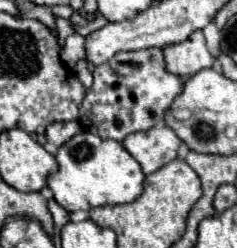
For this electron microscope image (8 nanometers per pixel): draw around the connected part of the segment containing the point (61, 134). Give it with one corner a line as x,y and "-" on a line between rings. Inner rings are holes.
72,120
72,122
56,122
56,124
52,124
48,130
46,130
46,138
54,144
54,146
62,146
62,144
66,144
72,136
76,136
76,134
80,134
82,132
82,128
80,128
80,124
76,122
76,120

